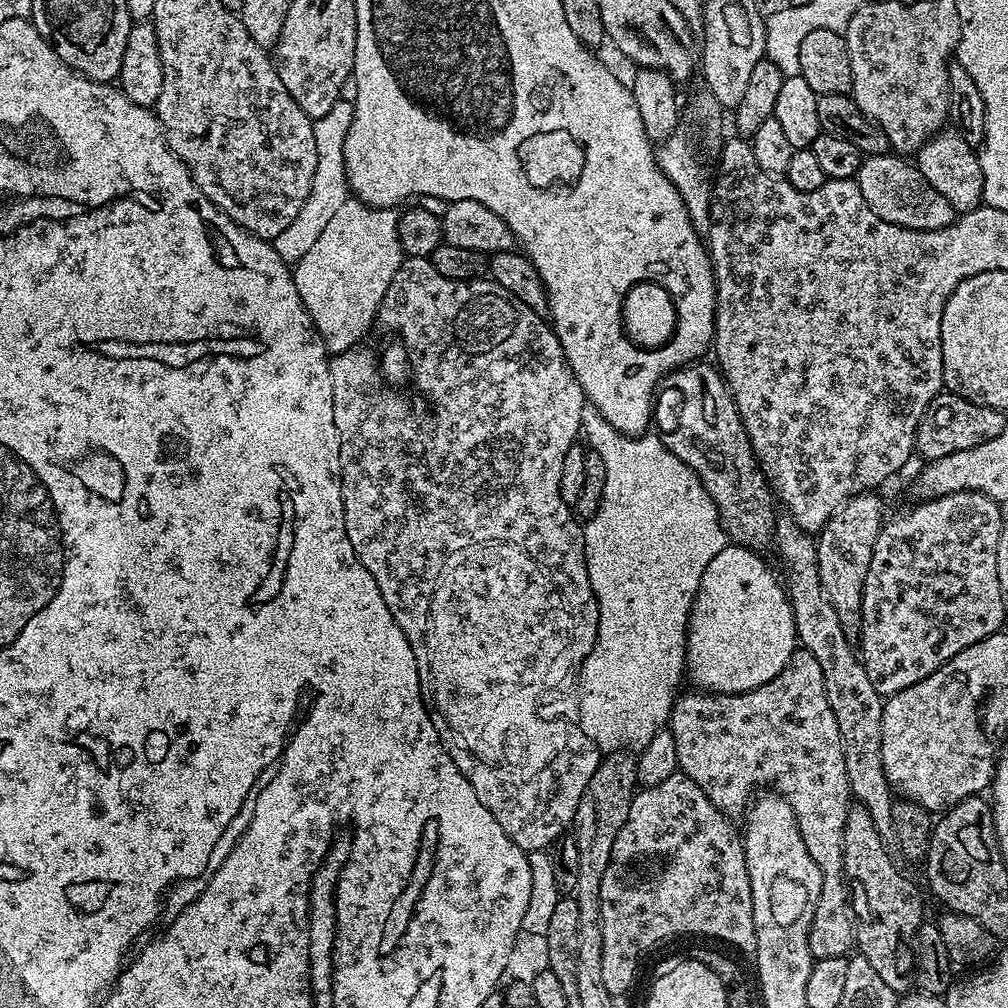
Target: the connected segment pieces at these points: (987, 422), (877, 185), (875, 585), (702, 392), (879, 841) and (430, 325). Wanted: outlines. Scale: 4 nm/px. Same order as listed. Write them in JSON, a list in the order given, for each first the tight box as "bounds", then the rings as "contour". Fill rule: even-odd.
[{"bounds":[916,394,1006,461],"contour":[[[955,394],[935,396],[916,431],[916,452],[925,461],[946,458],[946,454],[958,454],[958,450],[970,450],[998,434],[1006,426],[1005,413],[999,408],[983,408],[973,400]]]},{"bounds":[854,154,958,232],"contour":[[[899,154],[864,156],[854,179],[862,190],[862,198],[866,198],[866,206],[870,206],[878,218],[886,218],[886,222],[894,222],[903,228],[923,232],[938,230],[950,226],[958,215],[950,202],[946,202],[946,198],[942,198],[926,178],[922,178],[915,163]]]},{"bounds":[858,492,1006,698],"contour":[[[951,492],[945,496],[935,496],[932,500],[917,503],[917,508],[896,516],[893,520],[883,521],[878,538],[874,542],[874,554],[870,558],[870,566],[866,570],[866,582],[862,590],[862,610],[860,611],[860,638],[858,655],[864,664],[866,678],[874,685],[874,690],[881,698],[887,698],[906,690],[906,686],[914,686],[914,682],[922,682],[938,666],[950,662],[954,654],[962,654],[966,646],[974,646],[974,642],[982,642],[990,634],[1001,631],[1004,620],[1006,601],[1002,598],[1002,586],[998,582],[998,534],[1000,533],[1001,505],[980,492]]]},{"bounds":[654,362,778,550],"contour":[[[693,362],[677,368],[667,377],[666,384],[673,388],[673,397],[655,401],[654,424],[660,428],[672,428],[676,424],[673,432],[663,433],[664,445],[698,474],[718,510],[720,525],[729,541],[743,548],[764,550],[772,544],[778,519],[778,512],[772,509],[774,496],[768,477],[752,449],[728,383],[711,363],[704,363]],[[675,399],[681,400],[677,416]]]},{"bounds":[842,803,925,994],"contour":[[[853,803],[846,814],[846,826],[842,834],[842,854],[844,855],[844,878],[848,881],[848,890],[852,902],[852,911],[856,919],[855,947],[859,955],[874,966],[876,973],[882,977],[882,982],[890,986],[897,994],[907,994],[913,991],[916,983],[916,935],[921,924],[925,923],[924,900],[920,892],[904,880],[898,865],[892,861],[888,853],[885,837],[881,836],[878,826],[874,826],[874,820],[870,818],[861,804]]]},{"bounds":[330,257,602,854],"contour":[[[407,257],[404,263],[400,265],[398,274],[394,274],[394,282],[390,282],[390,290],[386,290],[386,294],[382,298],[378,320],[381,325],[384,323],[386,327],[393,328],[393,330],[400,335],[397,336],[399,343],[403,344],[408,350],[408,367],[410,369],[411,383],[416,383],[417,390],[432,403],[432,416],[415,416],[415,414],[404,405],[402,397],[395,396],[394,393],[387,392],[387,390],[384,389],[386,384],[382,379],[382,372],[378,367],[378,356],[375,351],[372,353],[370,349],[364,348],[365,346],[357,346],[351,348],[348,352],[337,352],[331,357],[330,382],[332,383],[332,401],[334,402],[334,426],[338,430],[338,438],[340,439],[340,489],[342,490],[342,498],[344,499],[346,534],[350,538],[350,546],[354,546],[356,557],[360,559],[362,566],[366,566],[366,570],[370,570],[374,582],[378,582],[378,590],[382,594],[382,598],[386,602],[386,606],[390,610],[394,622],[398,622],[398,626],[406,634],[406,638],[414,650],[416,669],[420,675],[420,694],[424,698],[424,705],[428,708],[428,713],[434,722],[434,726],[438,730],[440,739],[444,742],[444,747],[447,748],[448,753],[452,755],[454,766],[458,766],[458,770],[470,782],[470,786],[474,786],[474,794],[478,794],[482,806],[486,806],[486,810],[490,810],[490,814],[494,814],[498,826],[502,826],[502,830],[505,834],[508,835],[523,852],[535,854],[539,848],[541,848],[541,850],[547,849],[558,837],[565,835],[565,833],[569,831],[570,825],[576,818],[578,802],[586,790],[590,778],[594,778],[594,770],[598,770],[598,766],[602,759],[602,753],[600,749],[596,747],[596,743],[594,743],[594,741],[592,741],[580,728],[578,705],[576,702],[578,670],[586,658],[586,654],[592,652],[592,647],[596,641],[596,631],[598,630],[598,602],[596,601],[594,590],[590,586],[590,578],[588,577],[588,571],[586,570],[586,558],[584,557],[584,529],[581,521],[574,515],[573,509],[569,504],[562,502],[562,494],[560,493],[562,461],[566,458],[566,450],[570,450],[570,446],[577,443],[578,437],[581,435],[580,419],[582,418],[582,410],[586,403],[586,397],[582,389],[580,389],[580,383],[576,380],[576,375],[574,375],[571,368],[569,368],[568,361],[564,359],[564,351],[560,348],[556,333],[552,331],[551,323],[549,323],[541,313],[530,310],[530,306],[526,306],[526,302],[522,302],[514,294],[510,294],[510,290],[506,290],[502,285],[496,283],[496,281],[491,278],[481,278],[478,280],[442,278],[442,274],[438,274],[438,270],[434,270],[434,266],[429,257]]]}]

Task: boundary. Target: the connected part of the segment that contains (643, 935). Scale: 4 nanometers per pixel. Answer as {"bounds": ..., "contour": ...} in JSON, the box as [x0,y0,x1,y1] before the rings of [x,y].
{"bounds":[600,770,755,997],"contour":[[[679,770],[670,774],[670,778],[666,778],[662,782],[641,787],[633,795],[628,821],[622,826],[622,830],[618,830],[618,838],[614,838],[614,846],[610,854],[610,866],[606,866],[606,874],[602,874],[602,886],[600,887],[602,982],[606,986],[606,990],[610,990],[612,996],[623,997],[623,992],[630,991],[637,983],[637,979],[632,976],[633,967],[636,965],[637,949],[645,948],[650,942],[657,941],[659,937],[667,937],[671,932],[683,932],[687,929],[697,937],[713,936],[716,940],[725,940],[726,943],[733,944],[734,947],[741,948],[744,952],[751,953],[755,949],[754,906],[750,894],[750,878],[746,870],[744,845],[741,837],[737,833],[736,836],[732,833],[732,824],[733,821],[723,812],[719,812],[714,806],[714,802],[710,802],[710,798],[706,798],[706,794],[702,794],[702,790],[698,790],[695,782]]]}

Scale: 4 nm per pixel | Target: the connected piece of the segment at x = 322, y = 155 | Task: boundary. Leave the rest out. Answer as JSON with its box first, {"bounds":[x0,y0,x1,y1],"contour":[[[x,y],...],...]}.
{"bounds":[271,100,354,266],"contour":[[[339,100],[334,102],[334,106],[330,106],[330,110],[326,110],[326,114],[322,114],[322,118],[314,121],[314,146],[318,150],[318,166],[314,166],[314,178],[310,186],[310,194],[306,194],[306,202],[302,202],[302,210],[298,210],[294,222],[290,222],[290,226],[286,226],[286,230],[282,230],[282,234],[278,234],[271,240],[278,258],[282,258],[284,263],[289,266],[297,264],[309,252],[310,246],[314,246],[314,241],[322,235],[322,230],[329,224],[332,215],[338,211],[338,206],[342,206],[342,202],[350,199],[344,147],[346,146],[346,134],[350,130],[350,122],[354,122],[352,106],[353,104],[350,102]]]}

